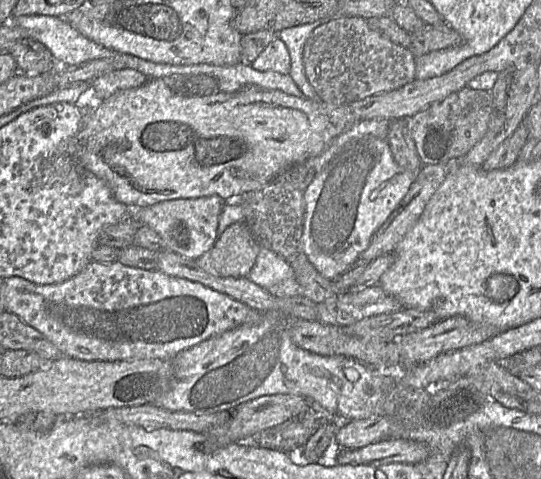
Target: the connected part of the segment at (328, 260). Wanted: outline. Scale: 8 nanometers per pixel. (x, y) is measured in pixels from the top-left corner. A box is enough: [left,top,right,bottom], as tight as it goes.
[302,136,416,281]

